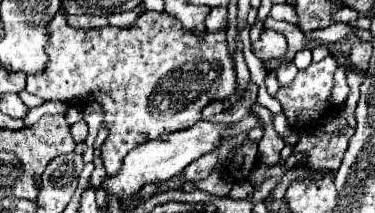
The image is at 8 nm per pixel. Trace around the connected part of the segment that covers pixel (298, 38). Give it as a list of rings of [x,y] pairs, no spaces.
[[[272,16],[264,22],[264,26],[266,28],[270,28],[270,30],[276,30],[276,32],[280,32],[280,34],[284,34],[286,36],[286,40],[288,40],[288,52],[284,54],[284,62],[290,62],[292,58],[294,58],[294,54],[298,52],[298,50],[302,50],[304,48],[304,44],[308,42],[306,40],[306,36],[294,26],[294,24],[288,24],[288,22],[278,22],[278,20],[274,20]]]

